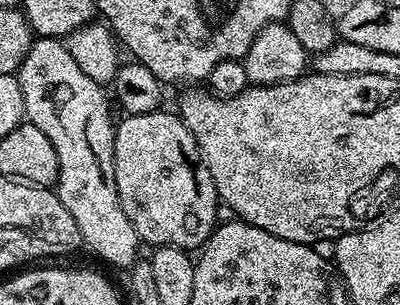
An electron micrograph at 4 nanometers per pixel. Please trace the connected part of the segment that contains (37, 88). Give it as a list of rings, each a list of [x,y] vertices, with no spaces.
[[[37,37],[33,41],[28,54],[22,60],[18,71],[22,88],[22,104],[24,117],[42,132],[54,144],[54,152],[58,152],[60,174],[56,177],[54,187],[57,196],[66,202],[84,202],[84,210],[88,214],[120,214],[122,204],[118,200],[118,188],[114,180],[114,118],[108,115],[110,98],[104,95],[105,87],[101,83],[90,80],[82,68],[70,56],[67,45],[59,38]]]

